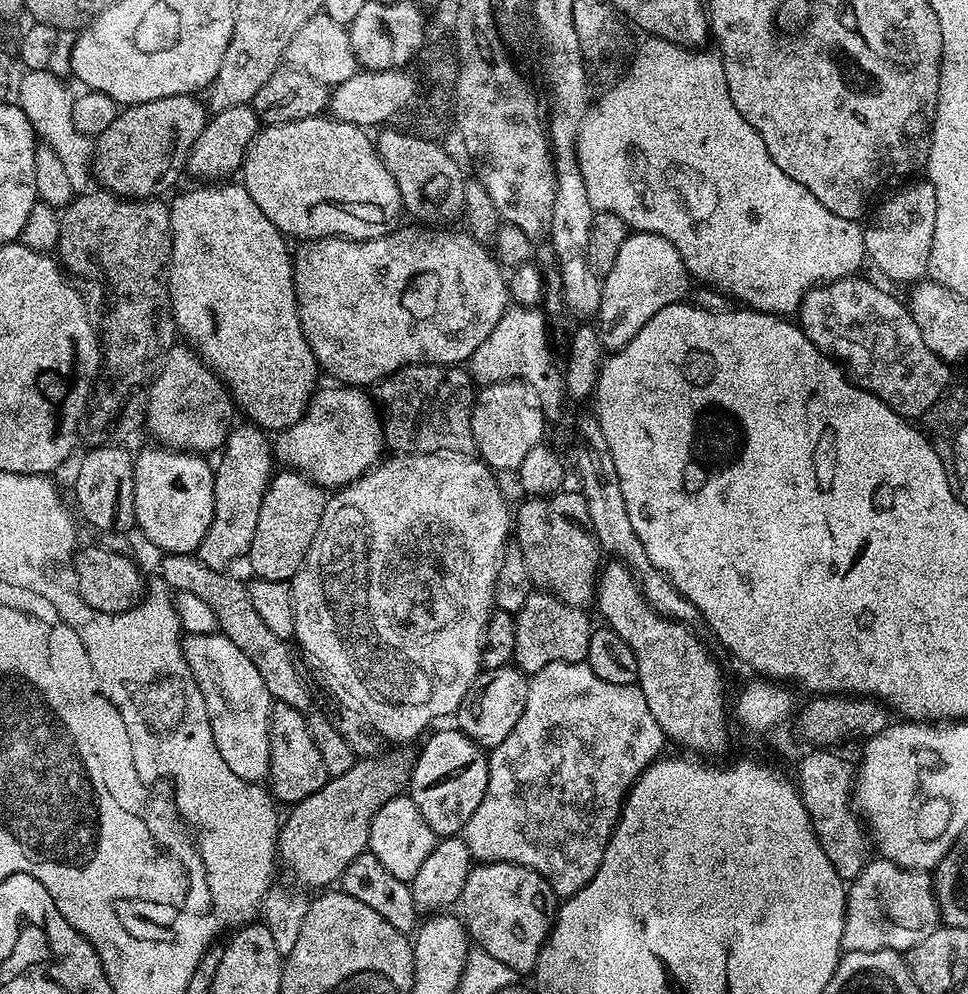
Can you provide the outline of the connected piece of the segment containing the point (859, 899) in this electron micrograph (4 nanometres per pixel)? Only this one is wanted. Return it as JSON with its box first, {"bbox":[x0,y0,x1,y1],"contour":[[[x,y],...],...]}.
{"bbox":[840,858,940,954],"contour":[[[872,858],[847,885],[840,947],[844,952],[890,950],[904,954],[940,923],[934,880],[927,871],[900,868],[889,860]]]}

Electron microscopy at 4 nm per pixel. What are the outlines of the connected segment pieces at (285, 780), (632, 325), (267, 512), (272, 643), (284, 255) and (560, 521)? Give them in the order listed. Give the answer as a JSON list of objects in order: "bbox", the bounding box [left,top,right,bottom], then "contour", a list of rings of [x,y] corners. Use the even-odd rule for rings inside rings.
[{"bbox":[268,703,330,806],"contour":[[[273,703],[272,706],[272,757],[268,767],[268,780],[272,788],[270,792],[281,805],[295,806],[299,800],[310,798],[330,778],[326,766],[322,762],[322,754],[318,754],[318,746],[314,746],[314,738],[310,738],[310,730],[305,713],[300,713],[292,704]]]},{"bbox":[598,232,689,353],"contour":[[[653,232],[629,234],[622,250],[618,250],[618,258],[614,258],[614,266],[602,276],[598,331],[605,353],[621,352],[658,310],[681,303],[689,295],[688,283],[688,268],[666,238]]]},{"bbox":[246,470,328,581],"contour":[[[280,470],[273,475],[272,479],[268,481],[268,489],[266,494],[262,498],[262,510],[258,510],[258,527],[254,530],[254,542],[250,542],[250,550],[248,551],[246,560],[247,563],[252,563],[252,568],[257,577],[261,580],[287,580],[291,581],[292,577],[295,576],[296,571],[302,566],[302,562],[306,558],[306,554],[310,550],[310,546],[314,542],[314,538],[318,534],[318,526],[322,522],[322,514],[324,508],[328,505],[328,496],[326,495],[325,489],[321,488],[320,485],[314,483],[313,480],[309,480],[307,476],[303,476],[301,472],[294,472],[291,470]]]},{"bbox":[159,554,289,694],"contour":[[[192,554],[165,555],[159,579],[168,583],[177,593],[190,591],[202,598],[202,601],[210,606],[210,610],[214,610],[217,629],[223,632],[226,638],[230,638],[230,642],[234,642],[234,646],[238,646],[238,650],[242,650],[242,654],[246,654],[246,658],[250,658],[254,666],[258,666],[258,674],[262,674],[268,689],[274,694],[280,694],[284,688],[284,663],[288,660],[289,645],[262,623],[262,618],[250,602],[248,585],[243,579],[235,580],[228,572],[210,570],[210,566],[206,566]]]},{"bbox":[168,182,318,434],"contour":[[[216,182],[211,186],[196,186],[189,192],[184,192],[176,201],[171,201],[170,211],[172,213],[172,266],[168,269],[168,296],[172,300],[171,319],[176,321],[179,335],[194,349],[197,356],[216,373],[224,382],[228,395],[235,407],[245,412],[247,419],[256,427],[275,434],[283,432],[290,427],[294,421],[304,415],[304,409],[308,407],[309,400],[317,391],[316,372],[318,365],[310,346],[304,337],[302,322],[300,321],[300,305],[296,303],[296,277],[294,275],[294,256],[288,252],[289,241],[285,233],[258,210],[258,202],[250,198],[250,194],[240,182]]]},{"bbox":[514,490,602,608],"contour":[[[561,490],[553,496],[534,496],[523,501],[525,512],[514,520],[514,536],[524,548],[533,585],[575,608],[591,605],[596,599],[596,581],[601,567],[602,548],[592,533],[586,498],[580,490]]]}]

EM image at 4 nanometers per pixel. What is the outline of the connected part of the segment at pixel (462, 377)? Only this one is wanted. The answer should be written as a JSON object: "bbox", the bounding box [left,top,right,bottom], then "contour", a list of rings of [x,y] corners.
{"bbox":[375,364,478,454],"contour":[[[408,364],[375,385],[385,445],[396,454],[472,454],[476,452],[472,405],[478,395],[471,375],[460,366]]]}

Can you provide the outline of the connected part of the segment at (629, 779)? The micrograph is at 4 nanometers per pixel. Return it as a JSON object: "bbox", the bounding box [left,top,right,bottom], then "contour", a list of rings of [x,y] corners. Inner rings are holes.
{"bbox":[462,662,666,898],"contour":[[[554,662],[546,666],[541,672],[535,673],[528,681],[528,693],[526,694],[525,709],[521,717],[506,739],[491,749],[488,757],[488,785],[486,794],[474,810],[474,818],[466,822],[462,838],[470,850],[473,861],[495,862],[508,860],[511,864],[521,864],[530,870],[534,870],[556,891],[557,897],[567,898],[578,890],[585,888],[598,874],[598,866],[602,866],[604,851],[608,849],[608,843],[612,837],[612,831],[620,820],[620,809],[624,807],[624,800],[628,797],[628,790],[635,784],[640,775],[647,770],[661,755],[660,752],[666,745],[666,737],[663,730],[654,722],[654,714],[650,714],[650,706],[646,706],[646,694],[636,684],[626,686],[614,686],[614,682],[602,682],[594,670],[588,668],[587,663],[567,664],[566,662]]]}

